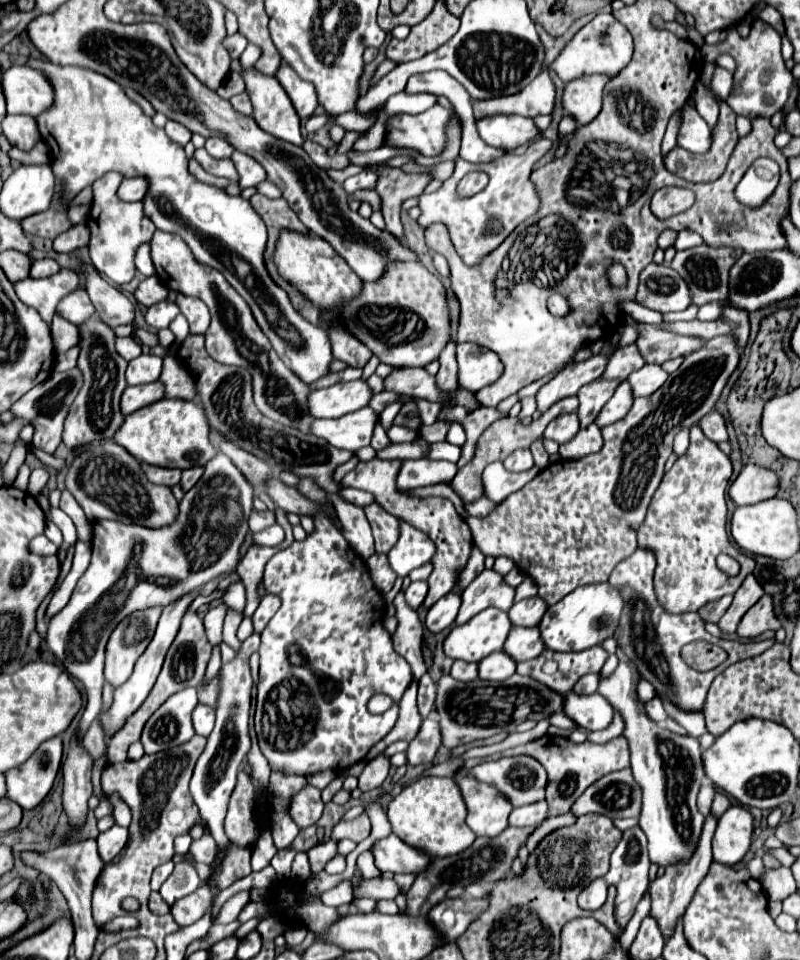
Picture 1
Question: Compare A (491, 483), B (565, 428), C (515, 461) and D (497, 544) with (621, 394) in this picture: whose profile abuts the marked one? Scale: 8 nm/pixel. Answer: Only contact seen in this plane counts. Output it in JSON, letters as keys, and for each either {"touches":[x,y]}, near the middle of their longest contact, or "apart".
{"A":"apart","B":"apart","C":"apart","D":{"touches":[622,417]}}

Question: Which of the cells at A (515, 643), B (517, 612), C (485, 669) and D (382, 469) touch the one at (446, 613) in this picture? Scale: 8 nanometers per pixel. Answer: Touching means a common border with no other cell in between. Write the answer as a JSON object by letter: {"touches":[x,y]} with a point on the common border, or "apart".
{"A":"apart","B":"apart","C":"apart","D":{"touches":[440,599]}}

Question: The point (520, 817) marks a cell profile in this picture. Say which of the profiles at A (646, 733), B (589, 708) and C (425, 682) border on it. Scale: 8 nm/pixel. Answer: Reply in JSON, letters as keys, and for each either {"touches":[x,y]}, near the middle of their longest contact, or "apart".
{"A":"apart","B":"apart","C":"apart"}

